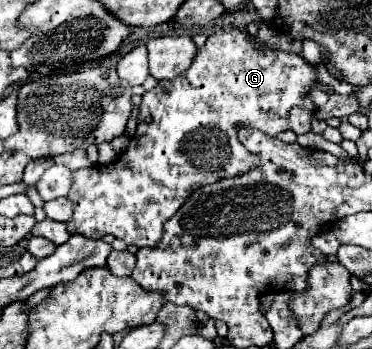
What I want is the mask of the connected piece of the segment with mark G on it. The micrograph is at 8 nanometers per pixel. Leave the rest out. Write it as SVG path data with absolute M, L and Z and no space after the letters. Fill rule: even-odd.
M218 29L208 37L206 45L198 49L196 61L192 61L192 67L188 67L186 73L170 81L160 81L152 91L142 95L136 135L130 139L128 149L118 157L118 161L74 171L72 187L66 195L74 205L74 215L66 223L68 233L78 233L90 239L114 235L126 241L126 245L156 247L162 239L164 223L186 203L194 189L222 179L238 177L260 165L260 157L250 153L238 141L236 125L250 125L258 131L264 131L268 137L276 137L288 129L298 135L310 131L314 103L306 97L306 93L314 83L314 69L302 59L302 55L272 51L268 47L258 51L250 45L248 33L244 29ZM146 113L152 117L148 125L144 123Z

